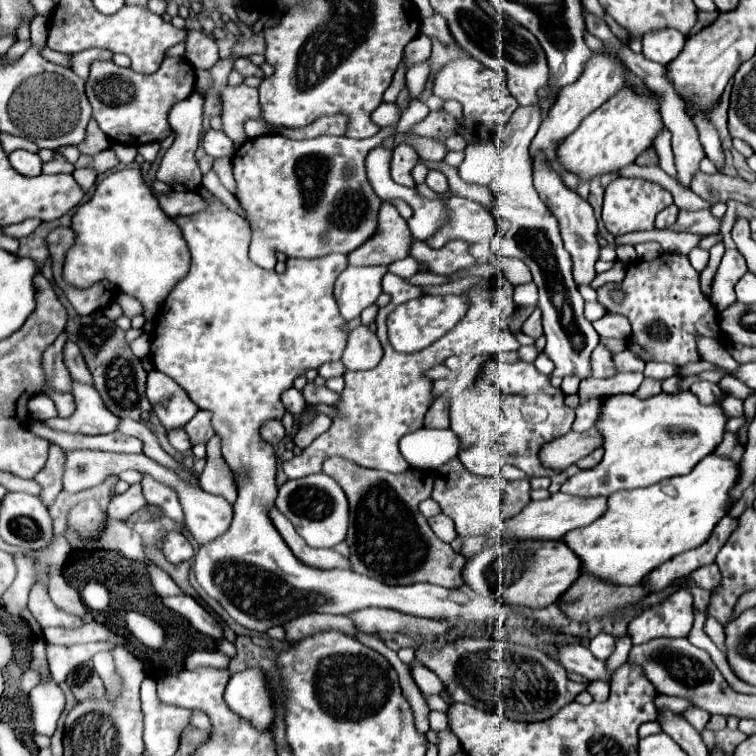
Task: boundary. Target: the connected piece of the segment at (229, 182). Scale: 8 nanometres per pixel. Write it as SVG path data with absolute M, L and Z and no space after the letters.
M215 160L213 170L217 172L221 184L223 184L231 194L235 194L235 178L233 178L233 172L231 172L231 160Z

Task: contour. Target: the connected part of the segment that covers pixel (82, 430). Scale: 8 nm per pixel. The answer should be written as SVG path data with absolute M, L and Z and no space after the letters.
M73 382L73 396L77 410L69 418L53 418L47 420L47 426L61 432L79 432L79 434L109 434L117 430L121 422L115 418L103 404L97 390L79 382Z

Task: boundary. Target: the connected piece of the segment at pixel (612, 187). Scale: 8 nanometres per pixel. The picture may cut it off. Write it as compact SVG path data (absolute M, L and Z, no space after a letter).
M615 178L605 188L603 222L613 236L623 236L627 232L637 232L637 230L651 230L655 224L655 216L671 204L673 204L671 192L655 182L643 178Z

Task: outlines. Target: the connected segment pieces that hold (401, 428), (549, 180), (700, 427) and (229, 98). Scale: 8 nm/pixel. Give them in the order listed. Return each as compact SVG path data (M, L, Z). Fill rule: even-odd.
M389 272L383 278L383 292L391 296L391 304L381 308L377 314L377 338L385 350L383 360L373 370L367 370L367 372L345 372L345 390L341 392L341 400L333 406L337 410L337 416L331 420L331 428L321 436L317 436L307 448L303 448L301 454L293 456L289 462L283 462L283 472L287 474L287 478L305 478L309 474L322 472L323 460L331 456L341 456L361 468L405 472L409 464L399 452L399 440L405 434L415 432L423 426L423 418L429 406L432 406L431 404L436 400L431 394L433 382L425 376L425 372L437 364L445 365L449 356L457 356L459 361L454 361L454 367L449 368L452 373L450 379L456 379L459 375L460 380L466 382L466 385L473 383L477 375L477 364L473 362L473 358L485 356L485 354L473 354L473 344L477 344L477 340L487 338L491 332L495 332L491 328L495 326L495 320L501 314L501 306L493 300L491 291L473 286L467 292L469 310L465 318L453 330L449 330L443 338L433 342L433 346L417 354L399 354L391 348L387 340L385 320L389 312L393 312L399 304L409 302L411 298L423 296L425 288L413 286L405 278L393 276ZM481 306L489 306L489 308L481 308ZM470 367L473 371L469 371Z
M539 152L533 160L533 184L535 190L539 192L541 200L545 202L545 206L557 216L559 220L559 228L561 228L561 238L565 242L567 252L573 258L573 278L577 284L591 284L591 280L595 278L595 262L599 260L599 242L597 242L597 220L593 214L593 208L589 202L585 202L577 192L569 190L557 168L553 168L553 162L545 160L545 154Z
M659 392L653 398L639 400L635 396L613 396L603 404L597 430L605 442L603 460L591 468L571 476L561 490L573 496L611 496L617 490L651 486L665 478L681 476L711 454L723 440L725 414L721 402L701 404L693 392Z
M247 84L225 86L221 92L221 120L223 132L229 134L233 142L239 144L239 126L249 118L261 118L259 92Z

